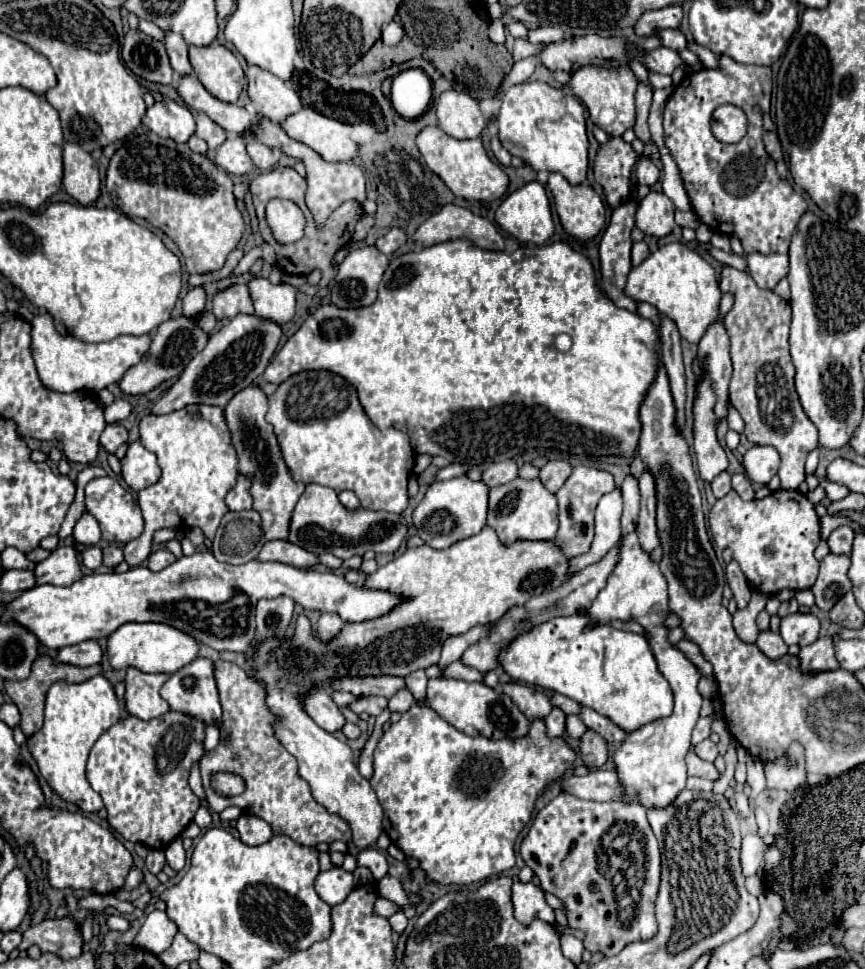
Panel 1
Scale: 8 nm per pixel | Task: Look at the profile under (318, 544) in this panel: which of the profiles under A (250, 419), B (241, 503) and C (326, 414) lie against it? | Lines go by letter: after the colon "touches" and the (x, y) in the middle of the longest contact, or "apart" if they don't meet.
A: touches (293, 510)
B: apart
C: touches (380, 509)

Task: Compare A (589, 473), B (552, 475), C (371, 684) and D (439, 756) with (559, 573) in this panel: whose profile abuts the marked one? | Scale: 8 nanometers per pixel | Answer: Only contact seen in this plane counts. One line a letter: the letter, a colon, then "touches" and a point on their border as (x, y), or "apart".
A: touches (561, 549)
B: apart
C: touches (365, 676)
D: touches (379, 803)

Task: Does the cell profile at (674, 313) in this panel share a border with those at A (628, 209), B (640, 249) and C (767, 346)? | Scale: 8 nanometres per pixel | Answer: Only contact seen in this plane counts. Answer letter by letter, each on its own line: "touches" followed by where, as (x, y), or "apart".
A: touches (624, 287)
B: touches (642, 261)
C: touches (718, 285)

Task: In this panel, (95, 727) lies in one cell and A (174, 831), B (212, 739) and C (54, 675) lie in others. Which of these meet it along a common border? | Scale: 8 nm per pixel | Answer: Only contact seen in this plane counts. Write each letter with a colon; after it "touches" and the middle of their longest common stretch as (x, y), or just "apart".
A: touches (87, 760)
B: apart
C: touches (48, 689)

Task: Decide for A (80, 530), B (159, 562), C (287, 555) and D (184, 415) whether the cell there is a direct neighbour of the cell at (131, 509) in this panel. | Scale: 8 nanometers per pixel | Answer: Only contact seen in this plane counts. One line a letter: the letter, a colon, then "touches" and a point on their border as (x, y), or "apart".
A: touches (97, 521)
B: apart
C: apart
D: touches (143, 524)

